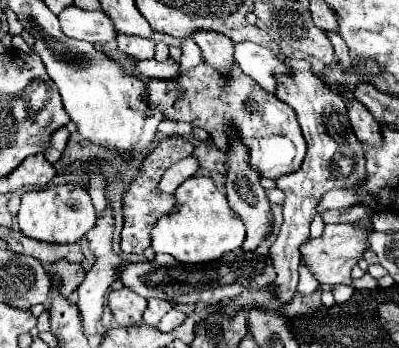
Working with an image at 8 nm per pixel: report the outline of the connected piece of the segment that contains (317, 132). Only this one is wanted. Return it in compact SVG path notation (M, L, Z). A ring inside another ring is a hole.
M285 58L287 66L295 70L295 78L279 78L279 90L277 98L289 104L301 124L303 136L307 140L307 156L303 160L303 166L297 172L285 174L283 178L277 180L277 188L285 192L285 204L283 204L283 226L281 232L271 246L271 258L275 262L275 286L279 286L279 298L283 302L289 302L297 290L297 280L299 280L299 262L301 262L301 252L299 246L309 238L309 224L315 216L315 208L323 194L335 188L355 188L361 186L363 180L367 178L365 172L365 150L361 142L357 140L349 116L347 116L347 102L339 98L339 94L331 94L323 82L319 82L319 76L311 70L309 62L305 60L295 60L295 58Z

